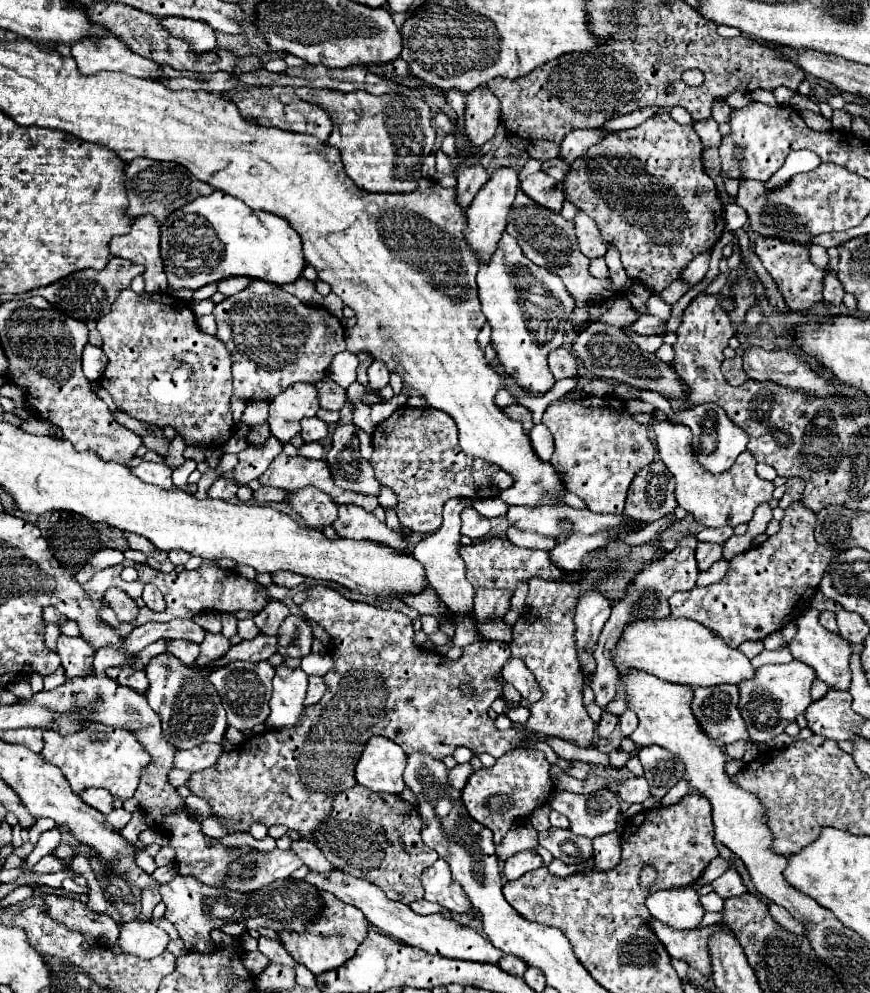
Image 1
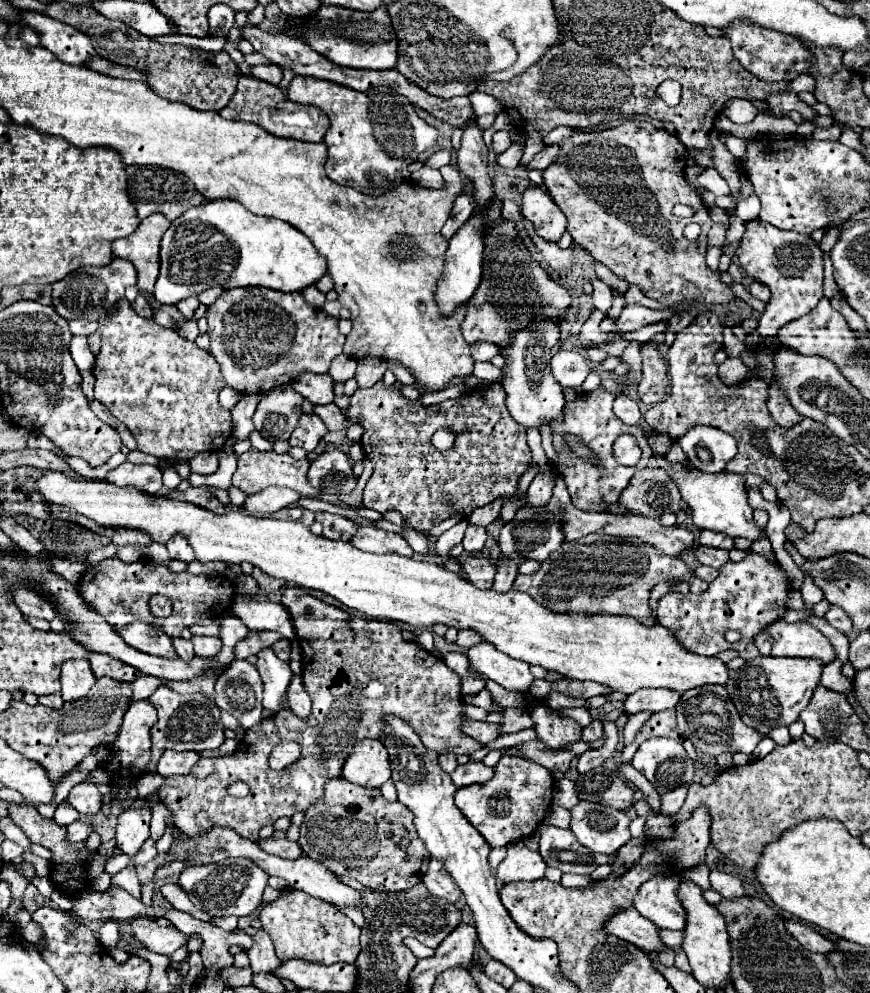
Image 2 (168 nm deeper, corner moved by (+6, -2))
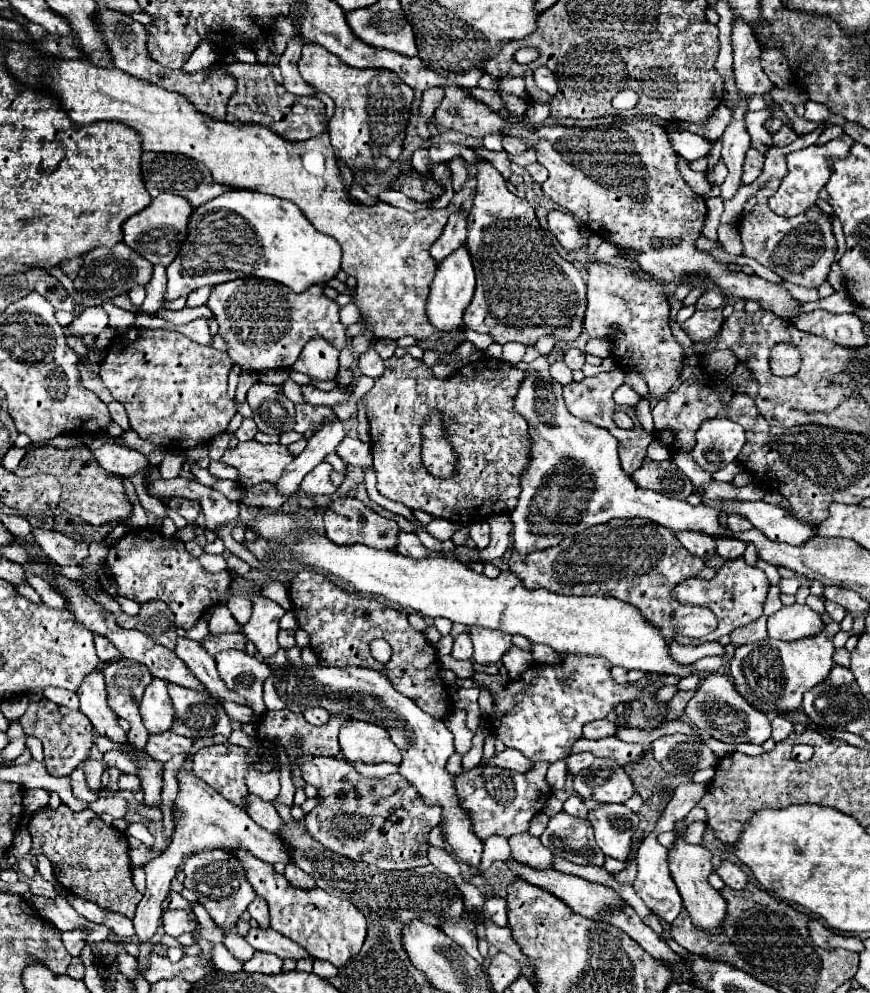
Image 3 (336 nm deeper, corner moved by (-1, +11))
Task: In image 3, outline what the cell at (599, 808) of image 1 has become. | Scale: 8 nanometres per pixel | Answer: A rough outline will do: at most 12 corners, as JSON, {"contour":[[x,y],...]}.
{"contour":[[621,803],[589,811],[605,855],[625,861],[639,817]]}

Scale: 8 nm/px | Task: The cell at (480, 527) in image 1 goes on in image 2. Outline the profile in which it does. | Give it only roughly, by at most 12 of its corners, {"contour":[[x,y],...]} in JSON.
{"contour":[[470,524],[462,546],[468,554],[480,554],[486,544],[486,528]]}

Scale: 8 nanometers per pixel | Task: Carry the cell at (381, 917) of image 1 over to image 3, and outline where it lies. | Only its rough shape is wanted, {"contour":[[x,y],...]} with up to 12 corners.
{"contour":[[187,771],[177,773],[173,843],[143,869],[133,923],[139,971],[181,863],[243,849],[293,863],[293,847]]}

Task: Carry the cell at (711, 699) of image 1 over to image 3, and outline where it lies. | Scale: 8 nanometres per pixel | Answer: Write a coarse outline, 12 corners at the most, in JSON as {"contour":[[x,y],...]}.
{"contour":[[711,673],[685,715],[723,743],[771,737],[765,713],[751,707],[727,675]]}

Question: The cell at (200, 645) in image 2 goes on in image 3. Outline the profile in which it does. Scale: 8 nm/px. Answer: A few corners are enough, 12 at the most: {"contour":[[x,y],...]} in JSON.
{"contour":[[217,605],[209,619],[209,633],[241,631],[225,605]]}

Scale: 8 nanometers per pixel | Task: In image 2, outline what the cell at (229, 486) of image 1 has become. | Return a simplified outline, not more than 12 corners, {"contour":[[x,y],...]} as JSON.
{"contour":[[208,488],[160,490],[170,500],[190,502],[210,512],[224,514],[224,506]]}

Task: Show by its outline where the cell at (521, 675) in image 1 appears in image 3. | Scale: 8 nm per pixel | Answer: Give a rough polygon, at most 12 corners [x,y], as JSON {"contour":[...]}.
{"contour":[[469,627],[481,665],[495,665],[511,649],[511,635]]}

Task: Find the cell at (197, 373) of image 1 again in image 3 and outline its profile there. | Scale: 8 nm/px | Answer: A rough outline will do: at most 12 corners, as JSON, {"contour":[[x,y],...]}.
{"contour":[[129,327],[101,381],[131,429],[187,451],[225,433],[233,363]]}

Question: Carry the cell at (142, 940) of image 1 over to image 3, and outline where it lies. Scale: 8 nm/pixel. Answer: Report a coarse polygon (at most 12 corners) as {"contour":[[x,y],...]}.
{"contour":[[165,911],[165,933],[191,933],[195,921],[185,911]]}

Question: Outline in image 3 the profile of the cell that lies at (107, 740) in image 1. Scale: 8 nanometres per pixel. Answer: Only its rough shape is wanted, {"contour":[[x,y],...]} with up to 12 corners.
{"contour":[[153,677],[139,711],[149,735],[171,729],[167,683]]}

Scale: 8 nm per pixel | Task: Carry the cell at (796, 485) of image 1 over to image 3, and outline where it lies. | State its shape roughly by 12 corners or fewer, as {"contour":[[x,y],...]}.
{"contour":[[655,438],[647,449],[649,459],[664,461],[672,457],[669,448]]}

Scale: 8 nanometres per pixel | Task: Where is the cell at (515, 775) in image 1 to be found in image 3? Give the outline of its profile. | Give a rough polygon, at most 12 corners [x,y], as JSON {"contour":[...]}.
{"contour":[[547,761],[517,773],[473,767],[457,775],[473,831],[529,829],[551,787]]}

